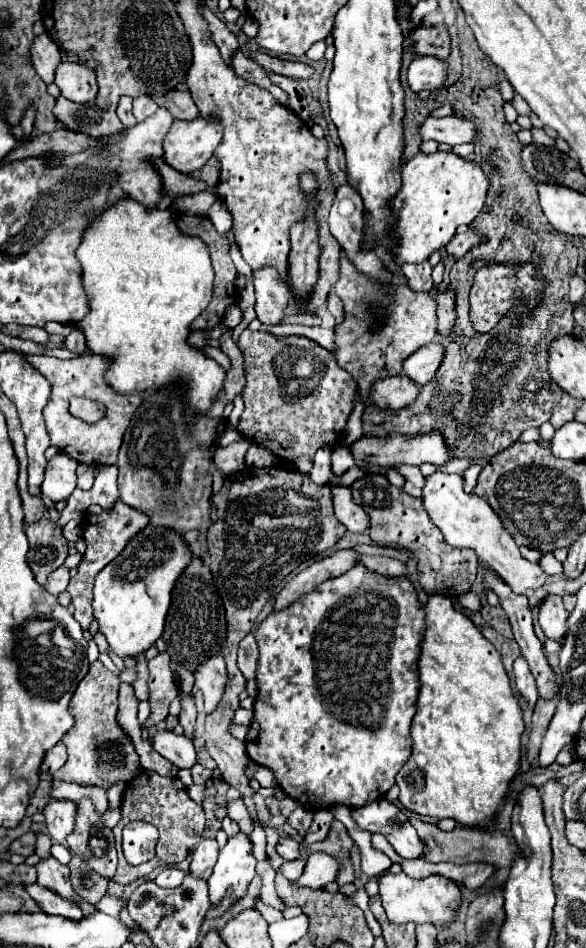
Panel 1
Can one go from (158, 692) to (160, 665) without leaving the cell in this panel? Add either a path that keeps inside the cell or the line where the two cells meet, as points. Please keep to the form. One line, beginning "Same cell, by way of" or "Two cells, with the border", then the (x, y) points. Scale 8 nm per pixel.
Same cell, by way of (159, 679)

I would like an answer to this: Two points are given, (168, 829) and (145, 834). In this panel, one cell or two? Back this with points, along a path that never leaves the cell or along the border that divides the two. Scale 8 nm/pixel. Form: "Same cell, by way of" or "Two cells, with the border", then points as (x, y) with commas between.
Two cells, with the border (146, 862), (151, 861), (156, 855), (158, 829), (153, 824), (138, 820), (129, 823), (122, 830)

